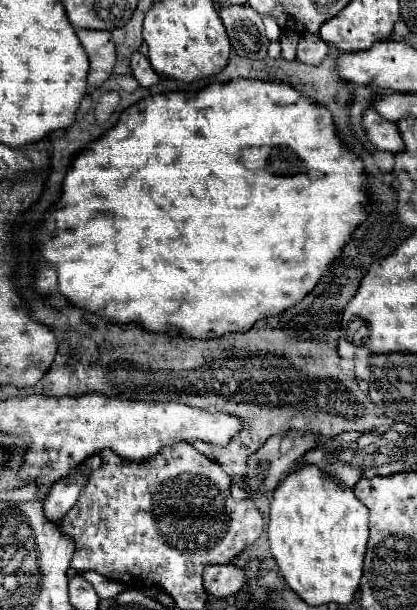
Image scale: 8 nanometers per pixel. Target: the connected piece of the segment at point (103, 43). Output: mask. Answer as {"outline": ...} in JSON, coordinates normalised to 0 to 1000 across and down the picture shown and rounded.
{"outline":[[[182,49],[182,56],[216,95],[211,138],[240,141],[264,128],[278,105],[278,72],[269,66],[269,56],[240,49]]]}

